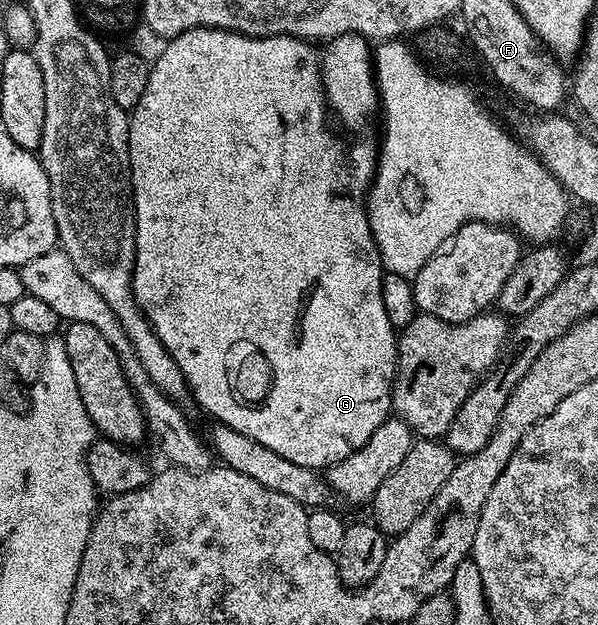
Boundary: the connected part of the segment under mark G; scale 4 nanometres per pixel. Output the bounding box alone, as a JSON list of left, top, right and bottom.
[128,29,398,471]

